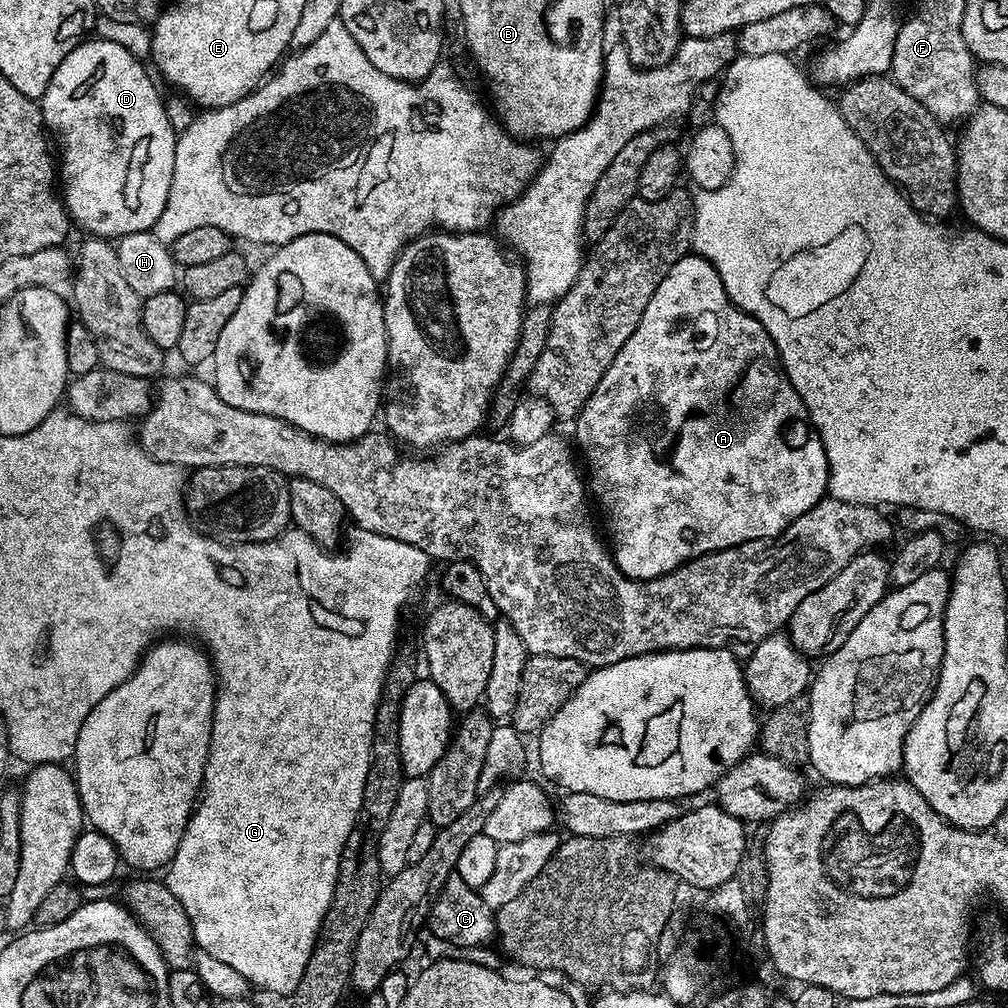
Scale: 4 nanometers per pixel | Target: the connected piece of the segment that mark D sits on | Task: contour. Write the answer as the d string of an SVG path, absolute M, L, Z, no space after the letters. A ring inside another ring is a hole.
M99 38L85 39L54 70L50 82L46 86L42 99L39 101L40 111L44 114L45 129L60 143L60 156L58 152L58 180L62 185L62 199L65 209L73 221L76 220L82 227L96 238L119 238L135 232L146 232L158 222L158 214L166 206L166 198L170 194L170 182L174 178L174 150L176 149L177 133L171 128L170 119L167 118L165 101L160 98L154 81L148 77L146 69L140 65L141 57L137 53L126 50L126 46L118 46L118 42L106 42Z

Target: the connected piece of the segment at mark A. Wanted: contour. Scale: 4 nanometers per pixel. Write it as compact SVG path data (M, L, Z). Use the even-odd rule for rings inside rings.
M689 254L678 262L674 262L674 266L670 266L670 274L666 274L666 278L662 278L662 282L658 282L658 290L654 290L654 298L650 298L650 302L646 302L646 310L642 314L634 334L630 334L630 338L626 338L622 350L618 350L618 354L614 358L614 362L610 362L606 374L602 374L594 394L584 403L584 409L581 410L579 416L575 417L574 424L576 424L575 447L578 449L582 460L582 455L584 455L584 460L588 463L588 472L586 468L587 487L590 489L591 495L592 492L596 495L596 500L600 503L601 510L604 511L604 520L608 523L609 537L607 536L607 539L610 541L612 560L618 566L618 570L622 570L622 574L629 576L631 580L653 580L662 574L672 572L678 566L682 566L688 560L693 560L696 556L705 556L708 552L726 550L730 546L738 546L742 542L772 540L778 534L782 534L782 530L786 530L786 526L790 526L790 522L794 522L794 518L802 518L802 514L806 514L806 510L810 510L819 500L825 499L826 493L829 491L826 450L822 446L820 436L816 433L811 418L808 417L808 411L798 394L798 390L794 390L794 386L788 380L788 375L785 374L783 367L778 366L776 347L770 338L770 334L764 329L762 322L758 322L753 316L746 314L732 303L731 298L726 294L726 286L722 286L722 278L718 278L718 270L714 270L714 266L710 262L706 262L706 258L695 254Z

